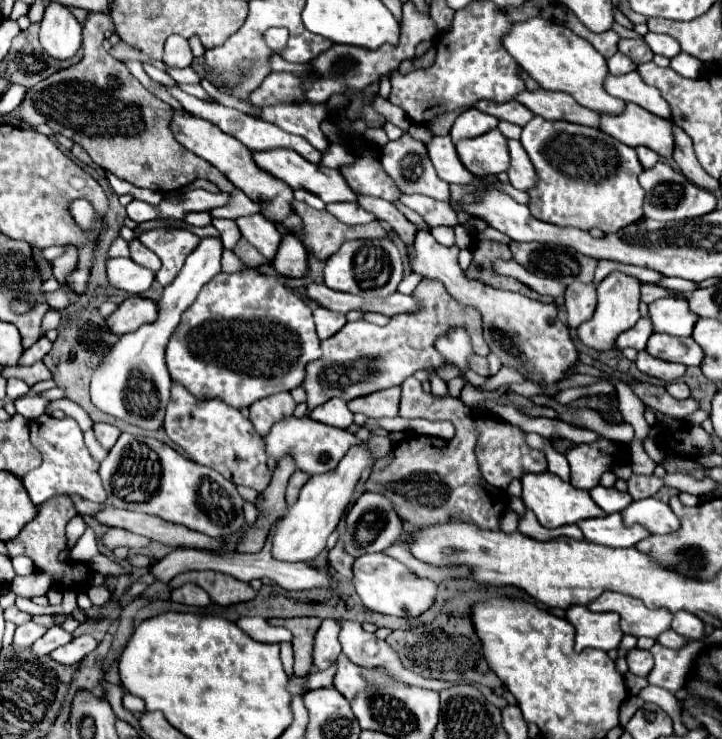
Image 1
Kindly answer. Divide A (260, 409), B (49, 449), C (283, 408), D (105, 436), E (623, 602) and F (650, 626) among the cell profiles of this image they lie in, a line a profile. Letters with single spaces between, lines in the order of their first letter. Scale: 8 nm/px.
A C
B
D
E F

